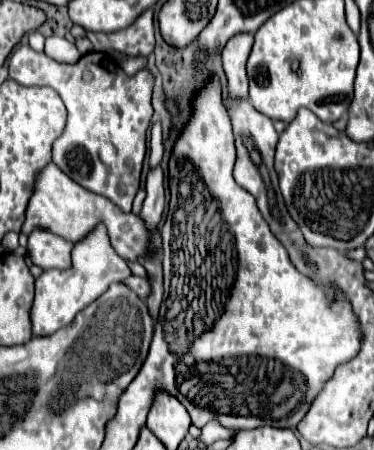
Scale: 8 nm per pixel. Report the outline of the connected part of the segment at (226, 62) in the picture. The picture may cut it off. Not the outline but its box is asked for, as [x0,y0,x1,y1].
[222,33,254,97]

